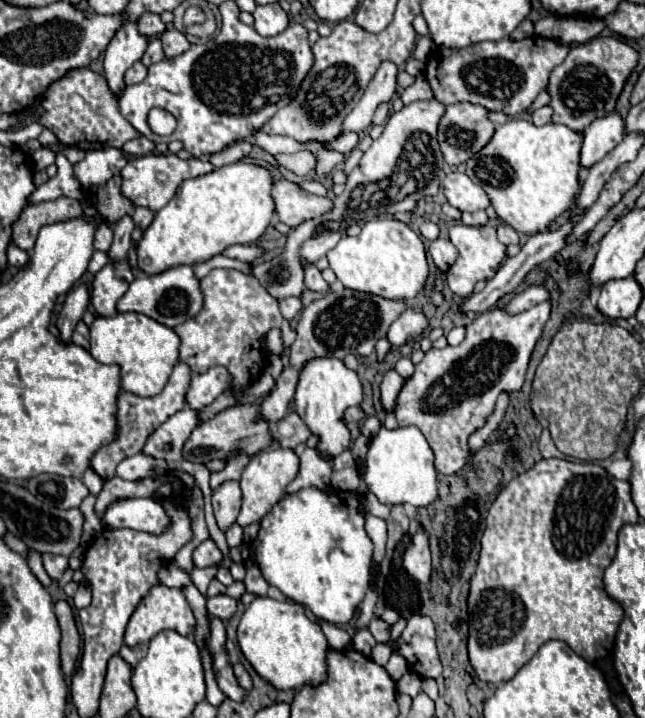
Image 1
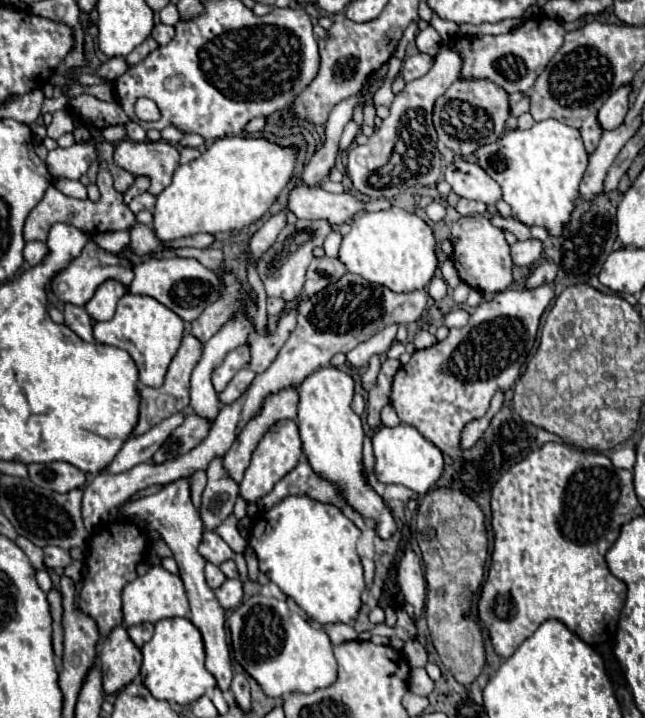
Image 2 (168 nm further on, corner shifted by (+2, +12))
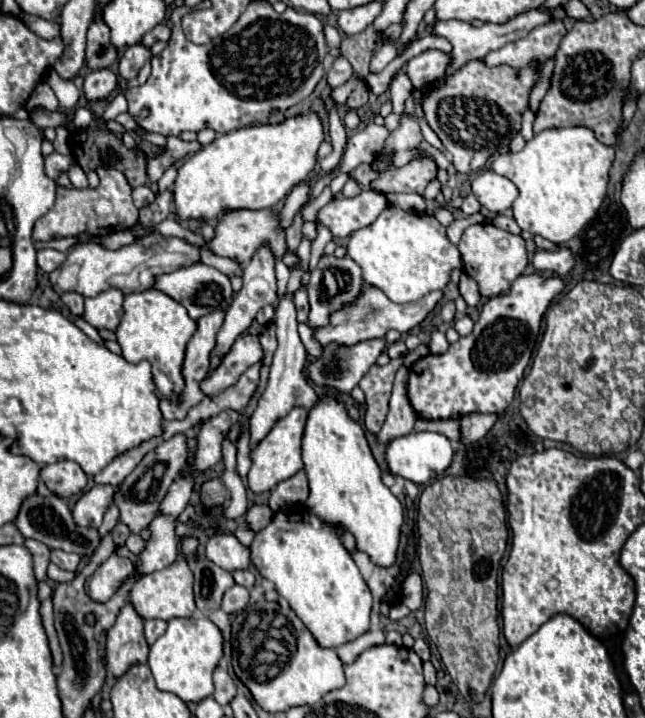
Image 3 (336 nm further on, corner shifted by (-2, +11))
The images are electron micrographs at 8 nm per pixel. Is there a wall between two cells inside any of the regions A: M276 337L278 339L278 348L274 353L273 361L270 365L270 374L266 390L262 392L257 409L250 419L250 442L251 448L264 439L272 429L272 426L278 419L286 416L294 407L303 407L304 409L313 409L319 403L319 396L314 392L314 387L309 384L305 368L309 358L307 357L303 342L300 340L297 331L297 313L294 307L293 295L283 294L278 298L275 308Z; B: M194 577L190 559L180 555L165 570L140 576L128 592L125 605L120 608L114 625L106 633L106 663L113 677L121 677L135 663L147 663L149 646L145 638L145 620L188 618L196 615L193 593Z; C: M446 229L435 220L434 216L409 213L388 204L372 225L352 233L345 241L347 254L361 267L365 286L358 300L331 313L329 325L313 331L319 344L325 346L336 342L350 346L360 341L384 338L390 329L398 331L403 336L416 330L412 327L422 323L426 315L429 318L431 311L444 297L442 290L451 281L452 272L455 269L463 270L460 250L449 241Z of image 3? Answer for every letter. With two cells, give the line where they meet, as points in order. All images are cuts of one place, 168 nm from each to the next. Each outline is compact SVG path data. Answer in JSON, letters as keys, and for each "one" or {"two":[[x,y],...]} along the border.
{"A":"one","B":{"two":[[127,600],[135,610],[145,619]]},"C":{"two":[[365,284],[377,286],[392,301],[399,303],[411,302],[432,290],[441,290]]}}

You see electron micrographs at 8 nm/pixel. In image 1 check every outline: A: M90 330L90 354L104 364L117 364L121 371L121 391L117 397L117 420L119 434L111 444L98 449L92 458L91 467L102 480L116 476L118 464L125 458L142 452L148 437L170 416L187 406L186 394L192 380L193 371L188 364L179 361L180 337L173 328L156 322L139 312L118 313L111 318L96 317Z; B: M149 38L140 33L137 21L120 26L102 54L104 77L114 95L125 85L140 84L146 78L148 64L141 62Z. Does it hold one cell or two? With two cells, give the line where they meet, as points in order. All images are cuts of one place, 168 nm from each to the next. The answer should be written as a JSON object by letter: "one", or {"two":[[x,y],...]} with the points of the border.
{"A":{"two":[[179,361],[173,366],[167,381],[155,395],[141,396],[121,389]]},"B":{"two":[[140,61],[137,60],[123,74],[125,84]]}}

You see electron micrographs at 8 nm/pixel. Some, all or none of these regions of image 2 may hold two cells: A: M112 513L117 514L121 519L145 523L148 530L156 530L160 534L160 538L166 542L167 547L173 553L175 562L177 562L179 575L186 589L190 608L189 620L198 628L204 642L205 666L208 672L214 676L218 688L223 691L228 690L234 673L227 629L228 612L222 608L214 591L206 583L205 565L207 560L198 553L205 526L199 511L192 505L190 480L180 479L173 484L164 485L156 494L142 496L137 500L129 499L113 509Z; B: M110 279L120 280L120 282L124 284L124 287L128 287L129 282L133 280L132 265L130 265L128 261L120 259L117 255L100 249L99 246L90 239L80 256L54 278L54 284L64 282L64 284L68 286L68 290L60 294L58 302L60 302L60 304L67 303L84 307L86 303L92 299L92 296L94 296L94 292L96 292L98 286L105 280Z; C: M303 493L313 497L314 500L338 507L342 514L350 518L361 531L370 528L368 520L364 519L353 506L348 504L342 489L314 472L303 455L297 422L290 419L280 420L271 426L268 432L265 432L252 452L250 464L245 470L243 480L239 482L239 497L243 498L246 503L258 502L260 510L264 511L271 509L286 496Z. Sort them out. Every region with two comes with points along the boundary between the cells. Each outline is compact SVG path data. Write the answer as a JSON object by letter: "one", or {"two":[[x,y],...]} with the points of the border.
{"A":"one","B":"one","C":{"two":[[303,457],[279,480],[258,502]]}}

